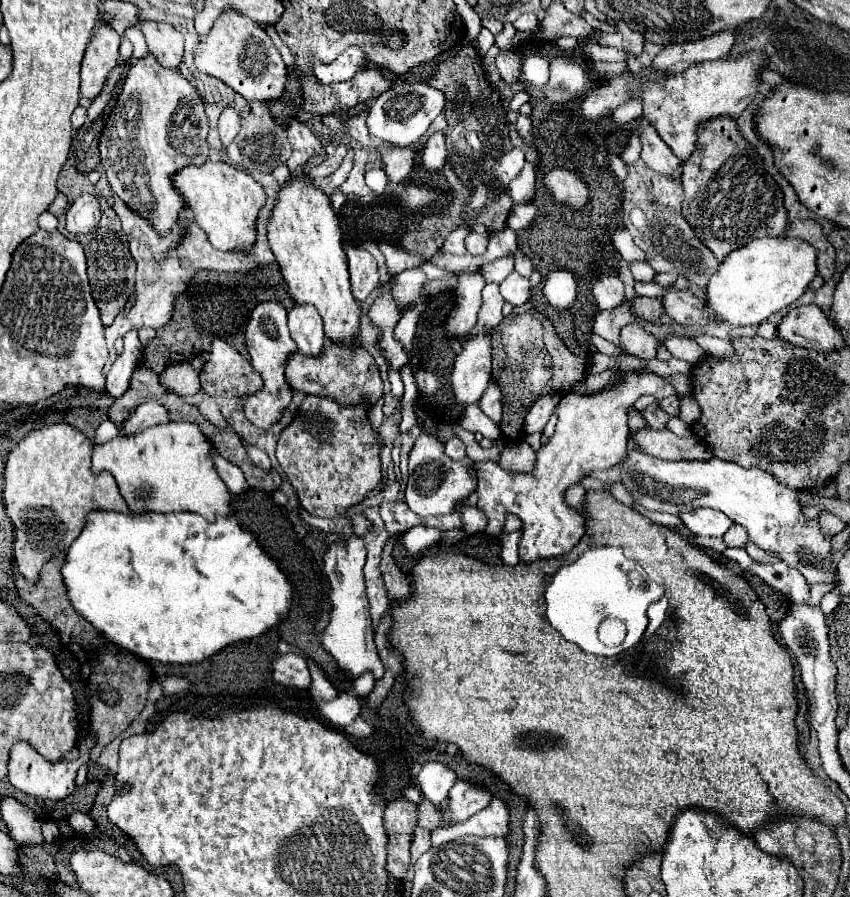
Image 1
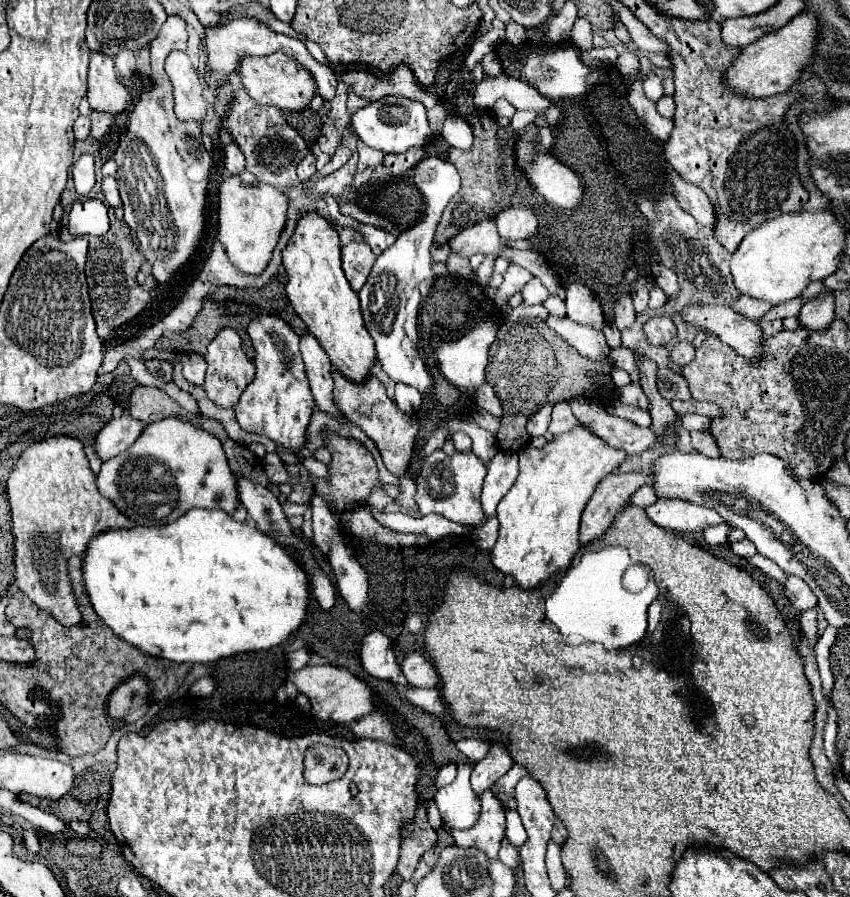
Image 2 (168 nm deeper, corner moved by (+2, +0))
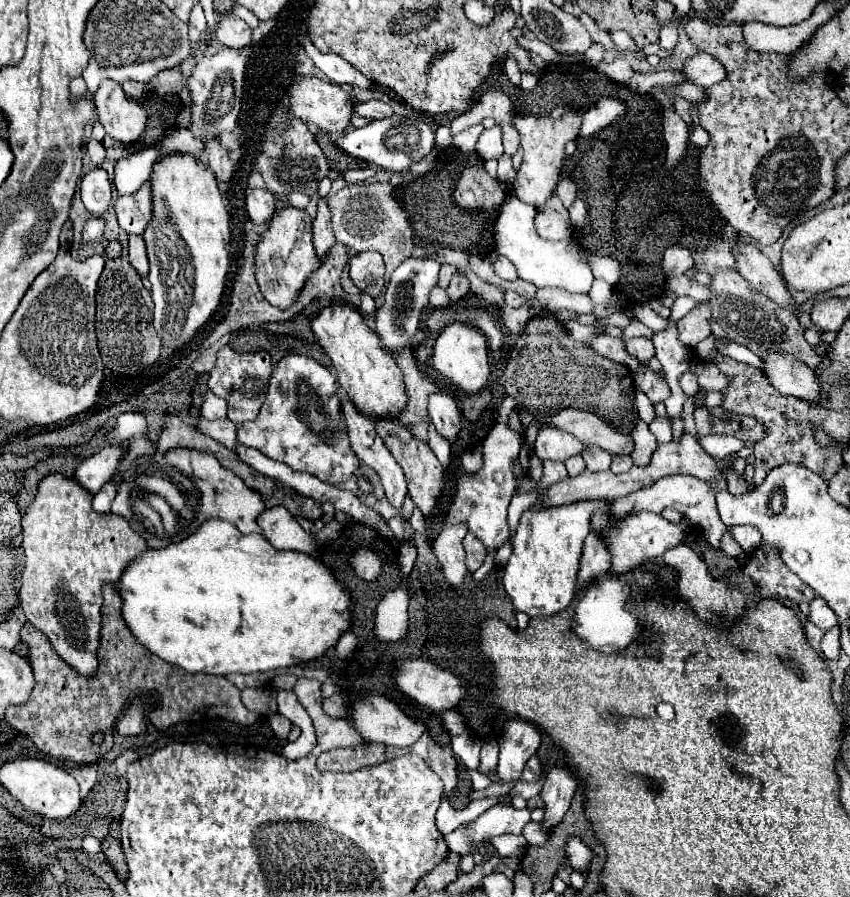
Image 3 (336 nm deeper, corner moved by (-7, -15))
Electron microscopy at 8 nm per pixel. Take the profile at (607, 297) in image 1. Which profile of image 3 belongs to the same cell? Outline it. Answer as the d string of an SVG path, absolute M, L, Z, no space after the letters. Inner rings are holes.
M636 337L636 339L628 339L626 341L626 351L640 359L640 363L648 363L654 355L656 355L656 349L654 349L654 343L650 339L644 339L644 337Z

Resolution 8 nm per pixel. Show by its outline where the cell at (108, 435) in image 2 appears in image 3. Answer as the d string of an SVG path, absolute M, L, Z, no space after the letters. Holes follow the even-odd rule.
M120 445L120 447L104 447L96 455L84 459L76 467L76 471L72 473L72 479L80 481L80 485L86 491L98 493L98 489L102 489L102 485L110 481L112 473L116 471L116 465L124 457L124 453L126 453L124 445Z

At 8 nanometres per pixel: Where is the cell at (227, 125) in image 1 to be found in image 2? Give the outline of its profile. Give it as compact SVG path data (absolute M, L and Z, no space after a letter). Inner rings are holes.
M231 140L225 148L223 148L223 156L225 156L225 162L227 162L227 170L231 174L237 174L239 170L243 170L243 164L245 164L245 158L237 146L235 140Z

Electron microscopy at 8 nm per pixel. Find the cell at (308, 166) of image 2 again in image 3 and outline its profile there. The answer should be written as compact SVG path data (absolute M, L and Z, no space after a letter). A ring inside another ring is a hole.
M326 199L318 201L318 217L312 223L314 229L314 247L316 247L316 255L320 261L326 259L326 255L330 253L330 249L334 247L336 239L332 233L332 225L330 225L330 211L326 205Z

